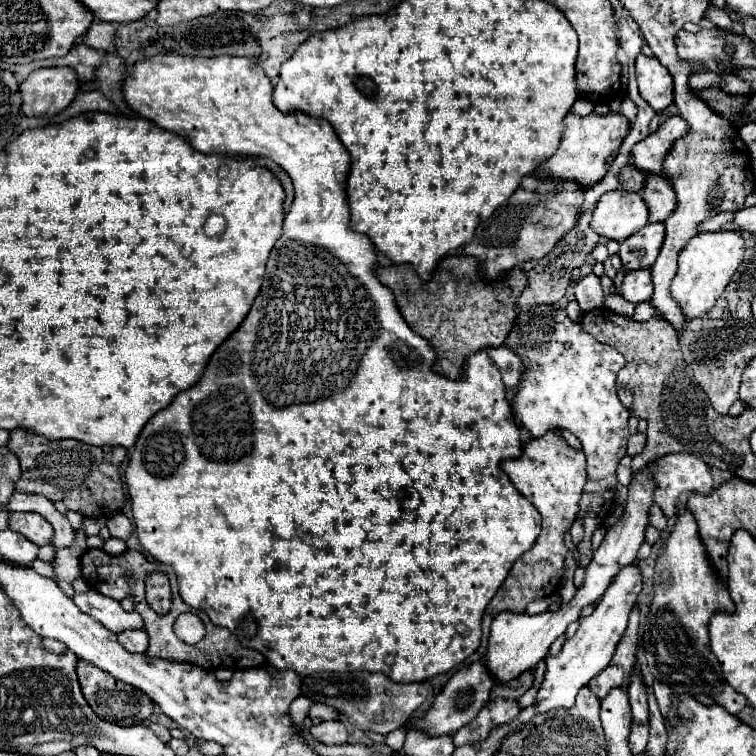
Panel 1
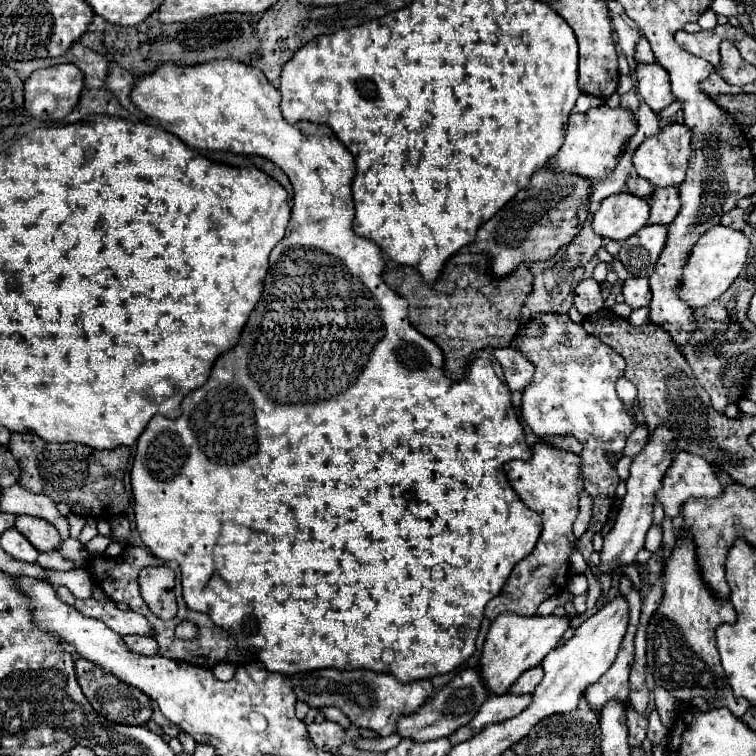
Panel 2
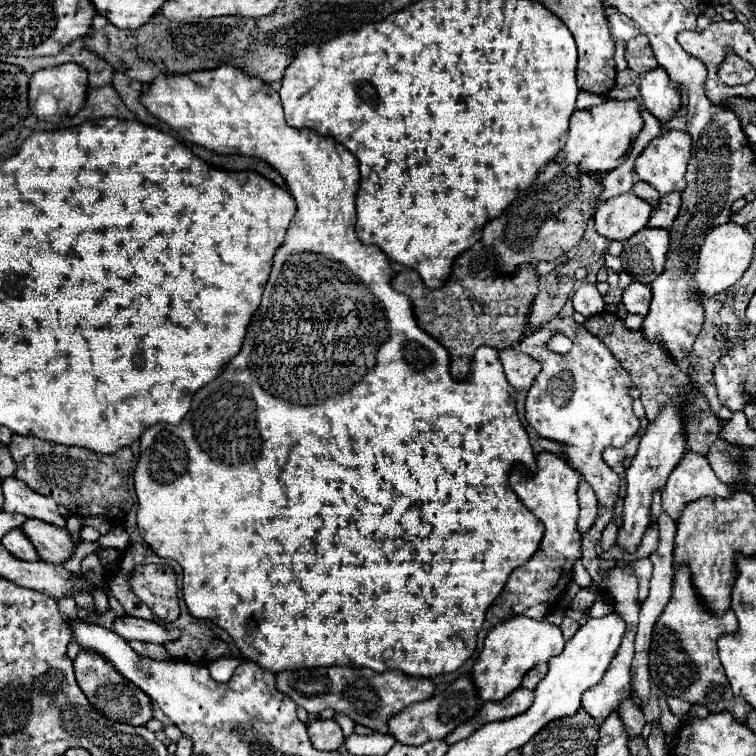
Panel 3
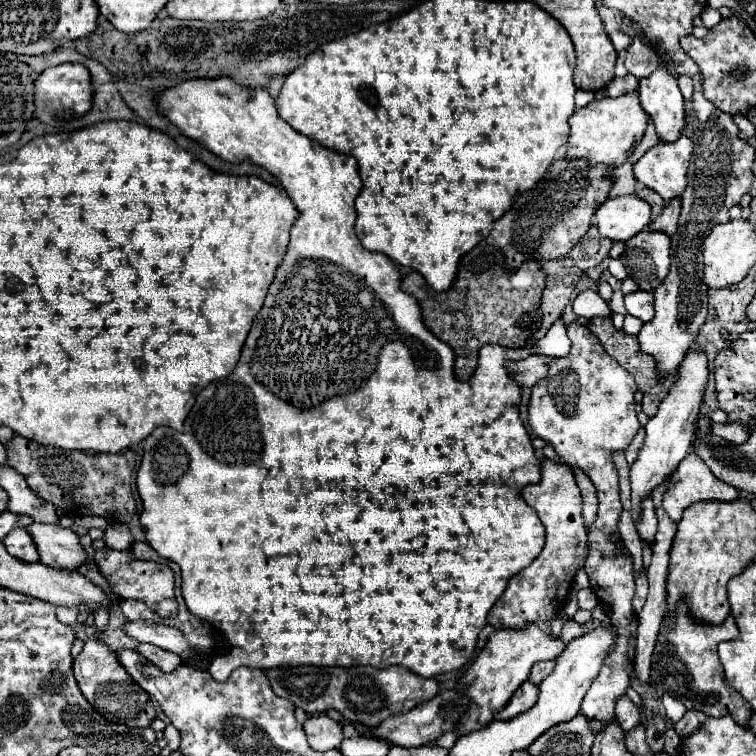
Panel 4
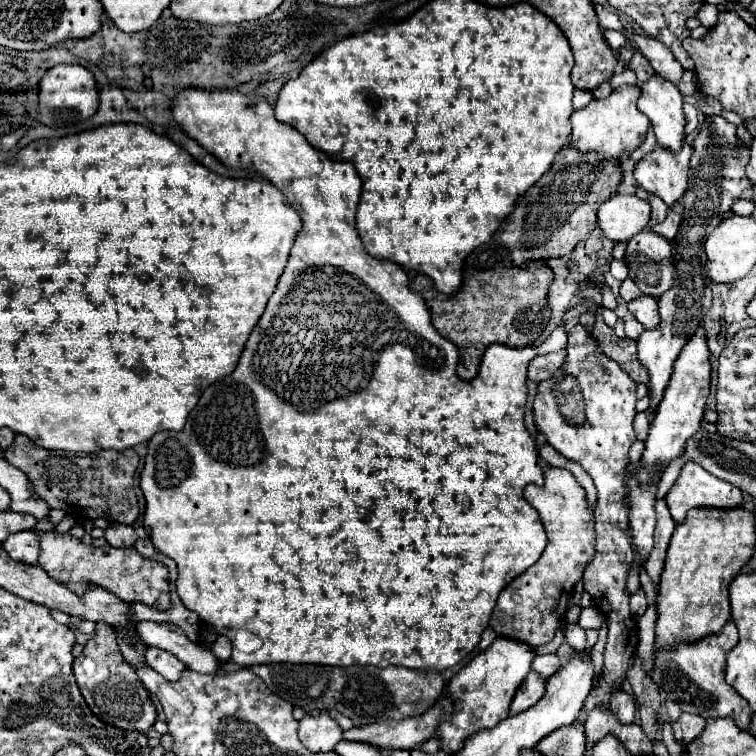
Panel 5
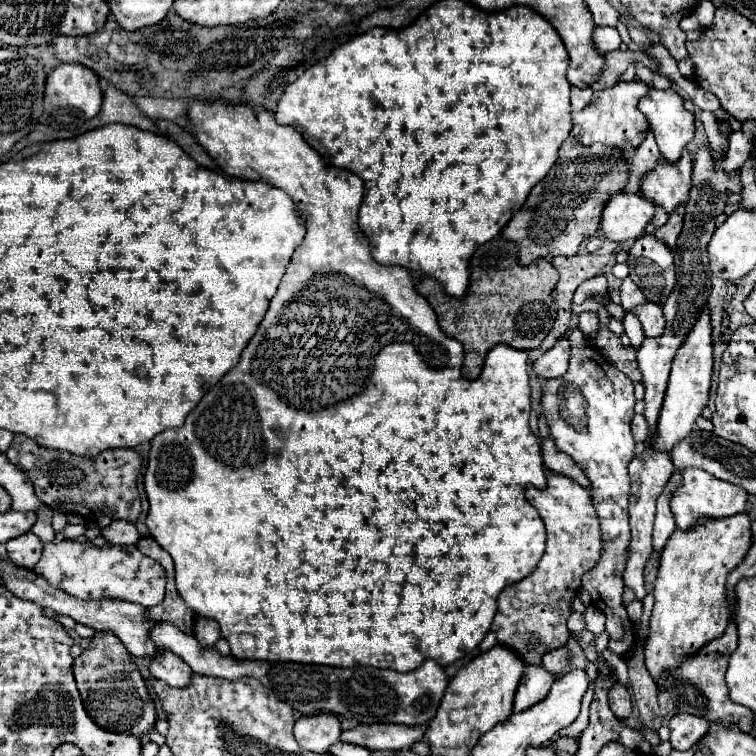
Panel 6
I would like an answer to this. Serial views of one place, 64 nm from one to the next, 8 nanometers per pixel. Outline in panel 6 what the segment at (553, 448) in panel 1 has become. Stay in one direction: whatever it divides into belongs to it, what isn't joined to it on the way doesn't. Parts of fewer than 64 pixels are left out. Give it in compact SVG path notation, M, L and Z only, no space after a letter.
M550 474L548 476L548 486L544 490L538 488L526 488L526 500L540 512L546 532L548 532L548 540L546 540L546 552L540 558L536 570L532 572L532 576L526 576L518 582L514 582L512 586L504 588L498 596L498 612L494 616L492 622L492 632L498 636L498 642L516 650L526 664L540 664L540 656L552 648L564 646L566 640L570 638L570 630L566 628L566 618L572 612L572 600L576 596L576 590L580 588L580 578L584 572L588 572L596 560L600 558L600 524L598 524L598 516L594 512L592 506L592 498L588 494L586 488L582 488L580 484L572 482L568 476L560 476L560 474Z

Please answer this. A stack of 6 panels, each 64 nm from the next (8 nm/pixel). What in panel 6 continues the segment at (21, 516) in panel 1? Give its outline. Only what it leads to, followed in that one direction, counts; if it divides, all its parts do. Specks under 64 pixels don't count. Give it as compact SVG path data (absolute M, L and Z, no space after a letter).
M60 540L44 544L42 558L34 566L34 570L44 576L52 586L80 598L118 598L128 602L138 602L142 606L162 604L166 594L166 570L152 558L144 556L136 546L94 546L92 542L76 542L76 540Z

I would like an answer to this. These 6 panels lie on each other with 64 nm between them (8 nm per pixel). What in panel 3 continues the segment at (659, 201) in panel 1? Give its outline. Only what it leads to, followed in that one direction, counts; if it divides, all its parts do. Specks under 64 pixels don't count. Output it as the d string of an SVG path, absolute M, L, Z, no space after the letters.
M680 192L662 194L658 206L652 212L652 220L648 220L648 226L652 228L666 228L670 230L674 218L680 212Z

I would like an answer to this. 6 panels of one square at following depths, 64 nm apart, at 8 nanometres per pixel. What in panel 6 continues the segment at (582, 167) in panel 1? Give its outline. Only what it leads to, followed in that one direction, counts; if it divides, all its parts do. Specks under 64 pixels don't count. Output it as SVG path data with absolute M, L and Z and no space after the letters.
M640 80L634 82L618 82L614 88L596 92L592 98L592 104L588 104L582 112L572 112L572 136L582 146L592 146L596 142L618 148L618 150L636 150L648 132L648 120L646 116L636 108L638 100L648 94L648 86Z

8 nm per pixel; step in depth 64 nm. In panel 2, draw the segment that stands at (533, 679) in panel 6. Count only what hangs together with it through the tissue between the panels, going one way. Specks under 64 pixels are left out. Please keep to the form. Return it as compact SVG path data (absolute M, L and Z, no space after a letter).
M490 694L486 698L486 702L482 704L482 708L478 710L478 714L472 718L472 722L458 728L450 736L450 742L452 744L466 742L466 740L474 738L476 734L480 734L488 724L504 722L508 718L514 718L516 714L520 714L530 704L530 700L532 700L532 696L512 696L512 694L494 696L494 694Z

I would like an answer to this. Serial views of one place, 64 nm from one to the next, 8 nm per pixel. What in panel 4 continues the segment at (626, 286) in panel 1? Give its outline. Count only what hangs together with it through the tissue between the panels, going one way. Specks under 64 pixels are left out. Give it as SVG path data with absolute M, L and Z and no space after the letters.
M636 290L636 292L630 292L624 296L624 306L628 310L628 314L648 322L652 320L652 292L648 290Z

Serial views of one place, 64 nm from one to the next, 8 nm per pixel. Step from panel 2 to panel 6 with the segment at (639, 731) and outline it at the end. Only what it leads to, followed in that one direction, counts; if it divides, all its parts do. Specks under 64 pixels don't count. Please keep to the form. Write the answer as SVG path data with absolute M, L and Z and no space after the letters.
M616 682L610 688L608 700L610 700L610 708L616 714L616 718L624 720L624 718L628 718L632 714L632 696L630 696L630 692L622 684Z

